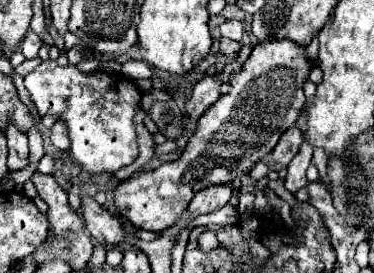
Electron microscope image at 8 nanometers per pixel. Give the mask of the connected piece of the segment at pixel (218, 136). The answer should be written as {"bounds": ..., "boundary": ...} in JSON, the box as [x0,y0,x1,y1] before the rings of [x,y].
{"bounds":[114,41,310,233],"boundary":[[[290,41],[258,43],[240,71],[230,73],[230,93],[222,95],[198,119],[198,127],[180,159],[154,171],[138,173],[118,185],[114,201],[120,215],[138,229],[160,233],[176,225],[196,191],[208,185],[232,185],[242,175],[248,175],[276,147],[280,135],[296,123],[306,103],[302,87],[310,67],[306,49],[296,49]]]}

